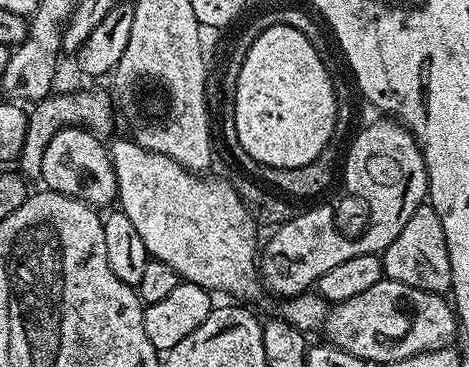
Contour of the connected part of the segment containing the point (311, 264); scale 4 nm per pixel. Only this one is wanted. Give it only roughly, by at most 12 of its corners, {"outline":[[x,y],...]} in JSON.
{"outline":[[412,132],[356,135],[348,196],[293,214],[258,266],[299,297],[350,257],[380,255],[428,193]]}

